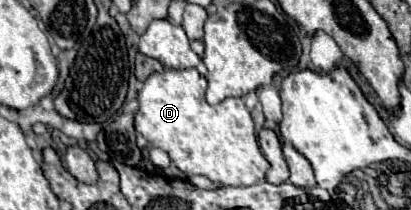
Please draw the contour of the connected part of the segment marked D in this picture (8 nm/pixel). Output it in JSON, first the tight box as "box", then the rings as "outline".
{"box":[135,68,269,186],"outline":[[[197,68],[153,72],[143,82],[143,88],[137,94],[139,110],[135,114],[135,130],[143,134],[153,148],[161,148],[163,152],[167,152],[171,162],[187,176],[203,174],[209,180],[225,186],[253,186],[257,182],[263,182],[269,164],[265,164],[265,156],[261,154],[255,140],[253,120],[249,110],[245,108],[243,98],[227,98],[225,102],[211,106],[205,102],[205,88],[207,80],[203,74],[197,72]]]}

